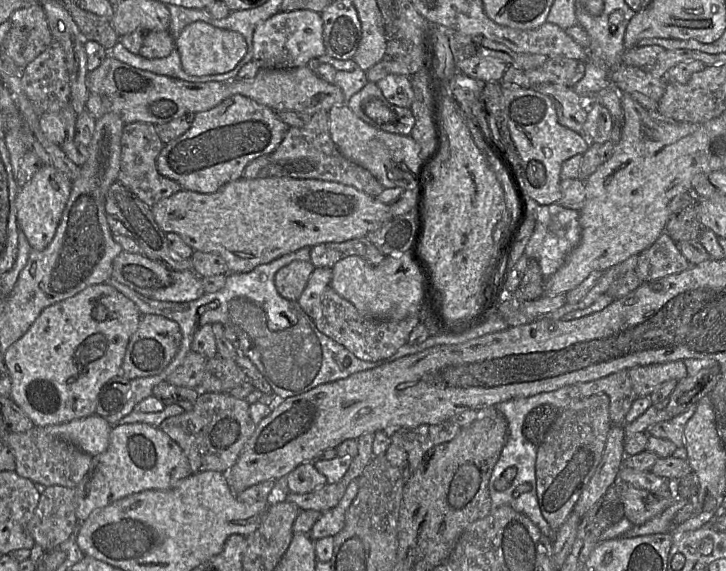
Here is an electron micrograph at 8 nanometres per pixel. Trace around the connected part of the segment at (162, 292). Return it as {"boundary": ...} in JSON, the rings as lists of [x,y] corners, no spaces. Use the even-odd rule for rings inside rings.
{"boundary":[[[122,250],[113,260],[111,277],[145,297],[154,300],[171,302],[192,301],[205,293],[201,281],[202,277],[198,276],[193,269],[174,271],[142,253],[130,253]]]}

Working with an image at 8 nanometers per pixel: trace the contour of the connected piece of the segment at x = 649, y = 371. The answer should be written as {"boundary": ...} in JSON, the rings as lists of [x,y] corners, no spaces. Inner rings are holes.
{"boundary":[[[682,360],[636,366],[628,370],[632,390],[636,397],[649,397],[661,384],[669,380],[680,381],[688,376]]]}

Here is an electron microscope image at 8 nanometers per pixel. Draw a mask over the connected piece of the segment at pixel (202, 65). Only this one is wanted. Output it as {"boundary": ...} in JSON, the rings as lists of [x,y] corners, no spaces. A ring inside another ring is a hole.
{"boundary":[[[203,21],[187,25],[175,40],[185,72],[194,76],[223,74],[233,70],[247,52],[245,38],[238,32],[214,27]]]}

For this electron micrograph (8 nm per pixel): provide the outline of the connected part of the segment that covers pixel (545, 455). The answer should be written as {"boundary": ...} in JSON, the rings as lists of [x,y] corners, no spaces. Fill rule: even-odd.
{"boundary":[[[605,394],[572,400],[561,410],[537,449],[536,493],[540,510],[554,532],[564,524],[594,475],[612,423]]]}

